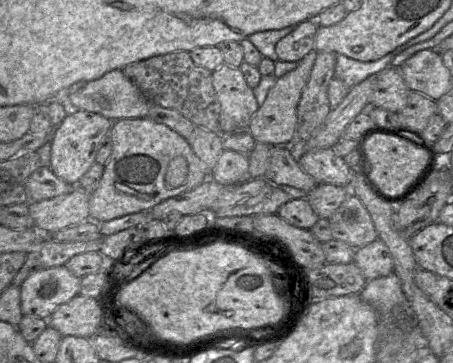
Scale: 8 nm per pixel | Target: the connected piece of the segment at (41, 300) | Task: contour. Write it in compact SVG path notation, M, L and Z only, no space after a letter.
M65 265L36 271L20 286L25 316L48 320L55 310L80 293L81 278Z

